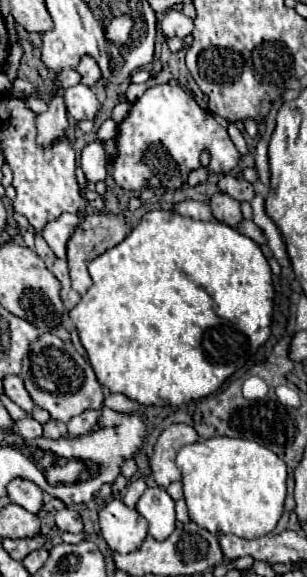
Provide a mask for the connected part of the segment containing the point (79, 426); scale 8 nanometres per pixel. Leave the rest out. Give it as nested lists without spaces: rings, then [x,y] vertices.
[[[86,410],[78,416],[74,416],[68,422],[68,434],[70,436],[80,436],[80,434],[86,434],[86,432],[94,430],[98,418],[100,418],[100,410]]]

